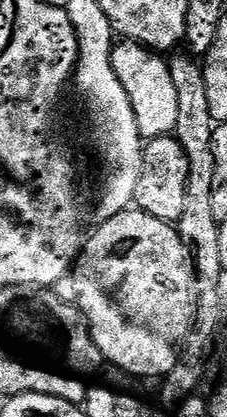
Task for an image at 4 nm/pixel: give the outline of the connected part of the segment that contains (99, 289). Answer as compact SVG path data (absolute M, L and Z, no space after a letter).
M125 210L107 217L104 225L96 233L89 235L84 242L84 251L80 253L80 259L74 265L74 280L76 276L76 292L80 295L78 307L88 321L88 328L92 332L92 340L98 346L101 357L108 360L116 368L129 372L132 376L157 376L163 378L170 370L174 370L176 361L182 355L184 339L190 334L192 323L196 317L196 294L198 291L198 277L194 271L194 257L188 250L187 240L180 237L179 231L169 221L159 220L150 214L139 210Z

